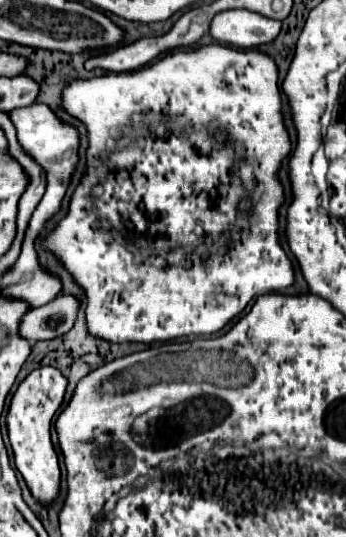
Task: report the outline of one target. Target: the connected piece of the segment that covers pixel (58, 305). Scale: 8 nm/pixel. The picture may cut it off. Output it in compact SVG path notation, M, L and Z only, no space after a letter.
M59 295L43 307L31 309L31 313L23 317L21 335L31 341L61 337L73 329L79 309L81 301L75 295Z

